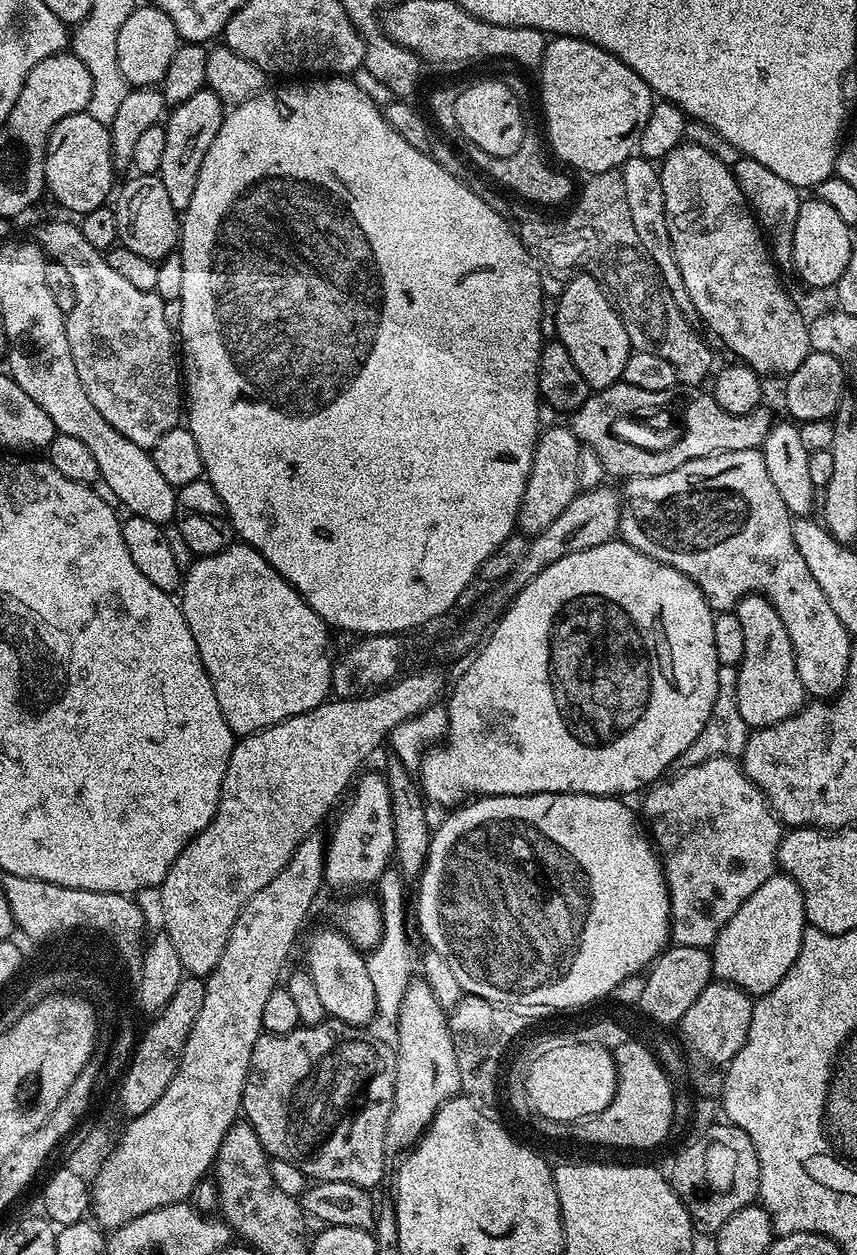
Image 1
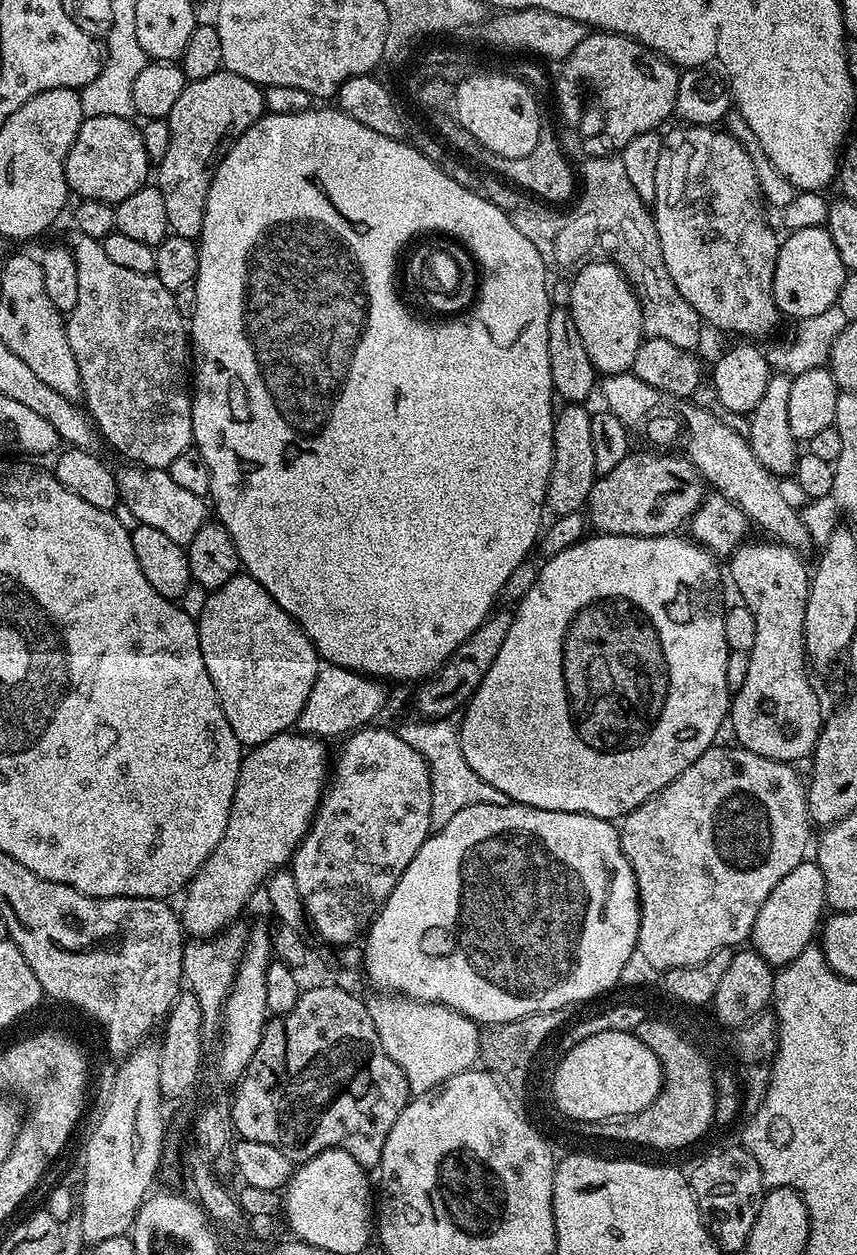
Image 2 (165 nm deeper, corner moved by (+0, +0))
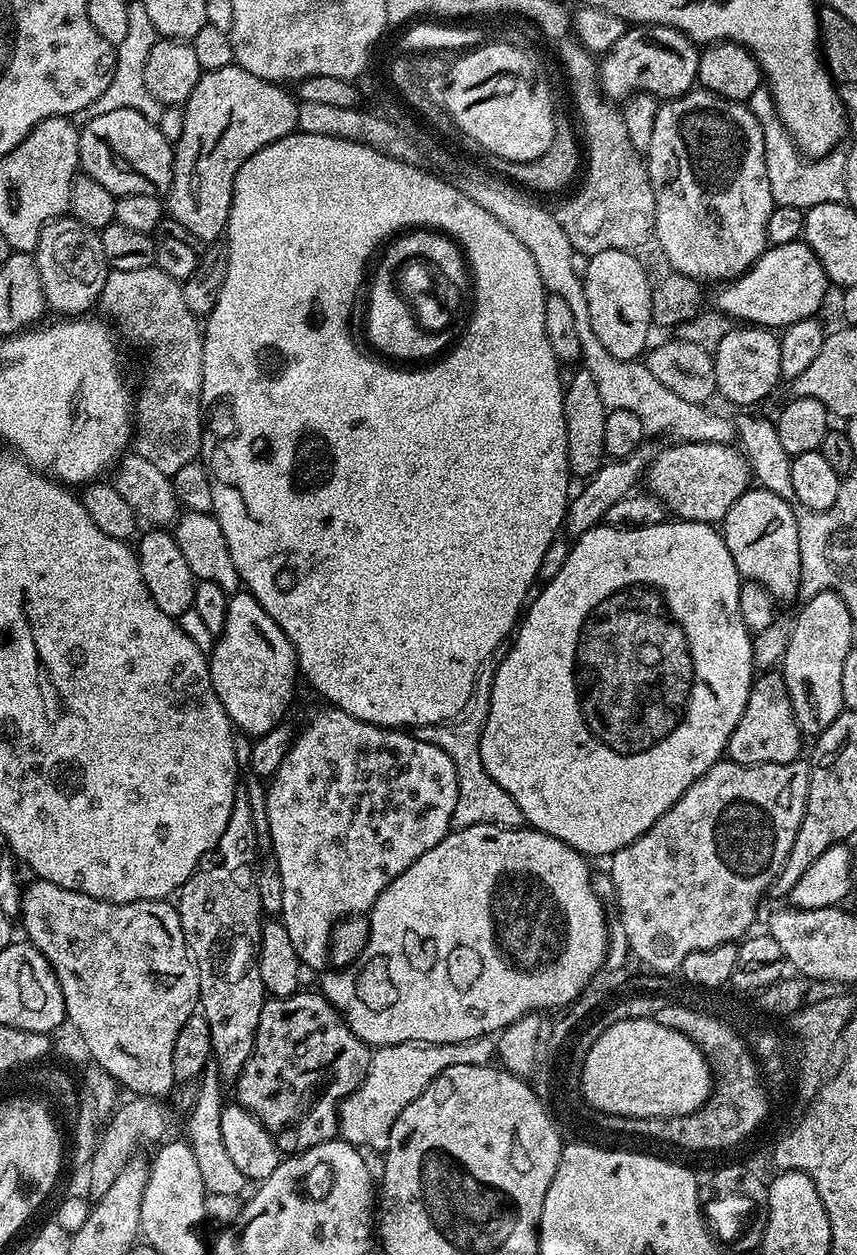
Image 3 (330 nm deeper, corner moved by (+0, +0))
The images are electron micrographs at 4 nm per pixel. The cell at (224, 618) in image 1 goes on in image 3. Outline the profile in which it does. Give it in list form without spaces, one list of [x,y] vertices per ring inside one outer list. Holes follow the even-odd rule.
[[[246,590],[229,595],[226,626],[222,634],[215,637],[212,651],[208,656],[208,669],[212,685],[218,694],[218,702],[222,702],[228,719],[245,736],[257,738],[266,735],[285,719],[284,711],[287,710],[288,703],[296,692],[296,680],[298,684],[296,651],[292,648],[290,638],[282,634],[278,622],[274,622],[274,618],[270,618],[270,614],[266,614],[266,610],[262,610],[260,603]]]

